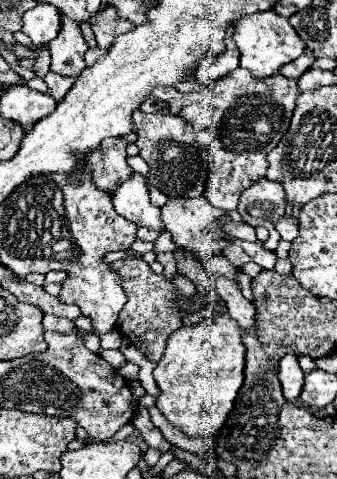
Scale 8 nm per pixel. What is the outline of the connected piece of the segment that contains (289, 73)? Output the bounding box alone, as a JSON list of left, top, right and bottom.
[279,55,315,79]

